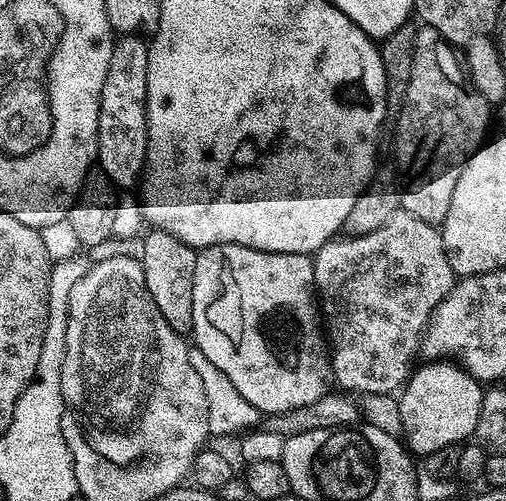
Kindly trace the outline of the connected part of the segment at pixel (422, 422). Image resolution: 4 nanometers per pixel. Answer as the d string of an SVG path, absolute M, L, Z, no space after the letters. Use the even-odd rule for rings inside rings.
M446 358L426 363L430 364L413 369L397 397L405 447L418 458L425 458L432 450L440 450L440 446L461 445L477 433L484 391L480 381L461 363L449 364L452 362Z

